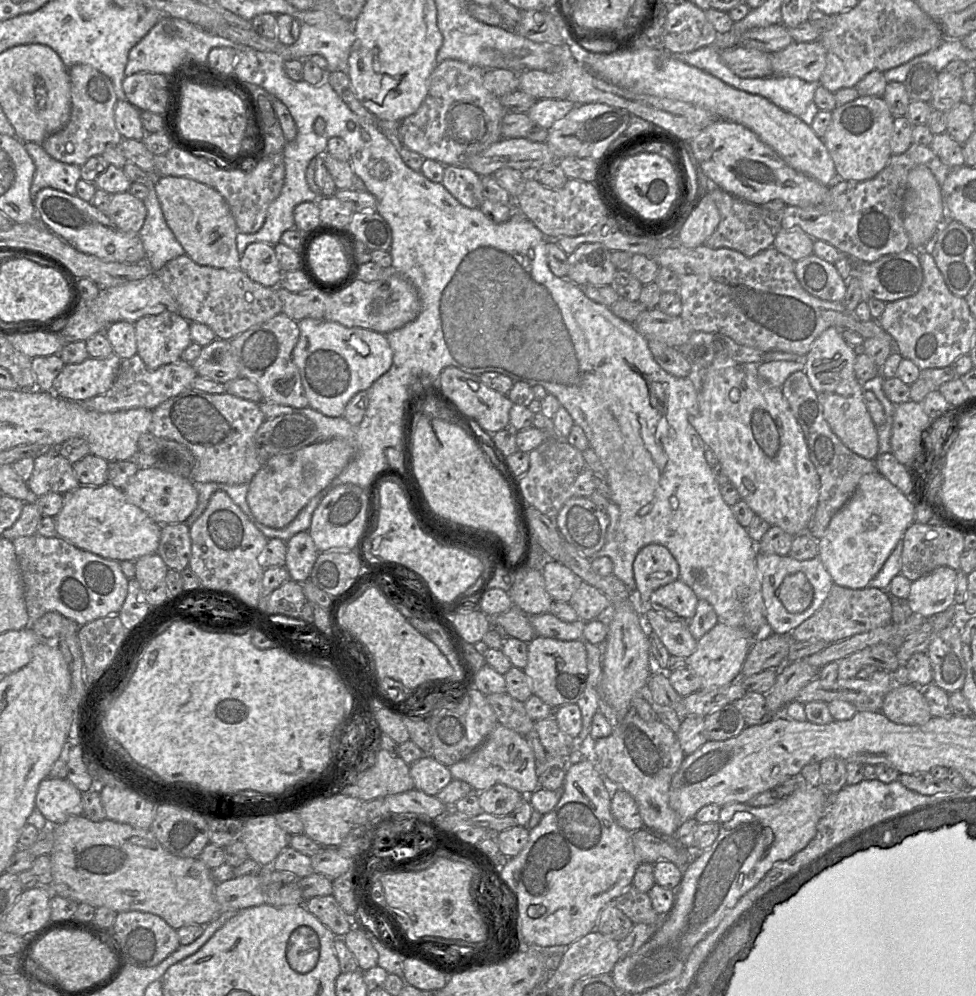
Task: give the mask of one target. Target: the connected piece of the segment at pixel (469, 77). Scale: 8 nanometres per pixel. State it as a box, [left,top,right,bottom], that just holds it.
[396,59,506,166]

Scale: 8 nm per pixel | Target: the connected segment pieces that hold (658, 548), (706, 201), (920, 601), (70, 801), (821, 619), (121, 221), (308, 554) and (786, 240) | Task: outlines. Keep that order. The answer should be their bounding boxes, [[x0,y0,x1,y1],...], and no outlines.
[[633,544,679,602],[677,193,720,247],[908,566,957,618],[35,778,83,824],[789,584,892,643],[105,192,147,234],[285,532,319,583],[773,227,814,262]]

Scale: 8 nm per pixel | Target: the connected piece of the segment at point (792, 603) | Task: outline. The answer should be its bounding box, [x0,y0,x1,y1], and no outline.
[777,572,814,614]

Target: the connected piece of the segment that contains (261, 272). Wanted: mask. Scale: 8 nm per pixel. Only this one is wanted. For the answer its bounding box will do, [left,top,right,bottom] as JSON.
[239,242,281,287]

